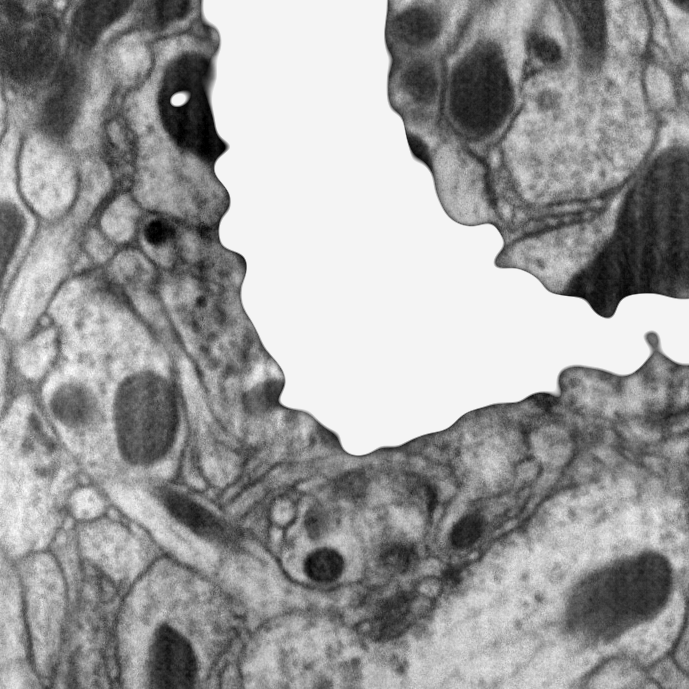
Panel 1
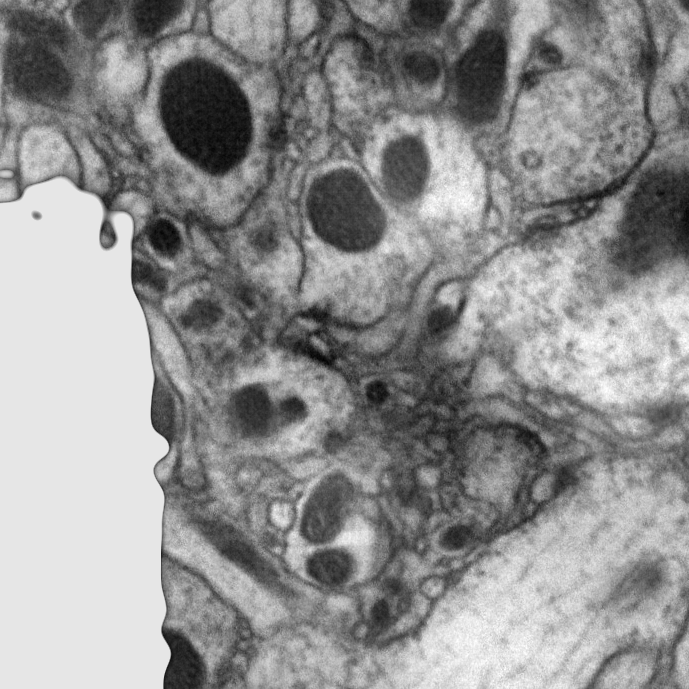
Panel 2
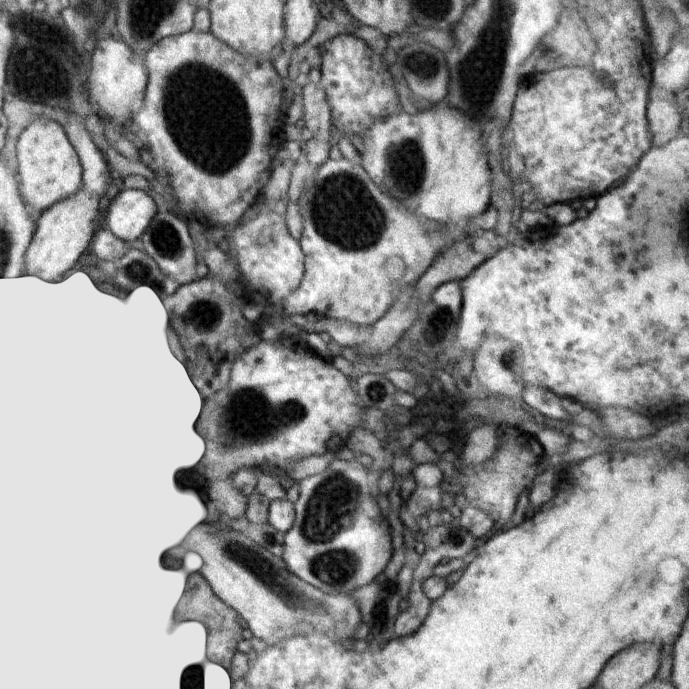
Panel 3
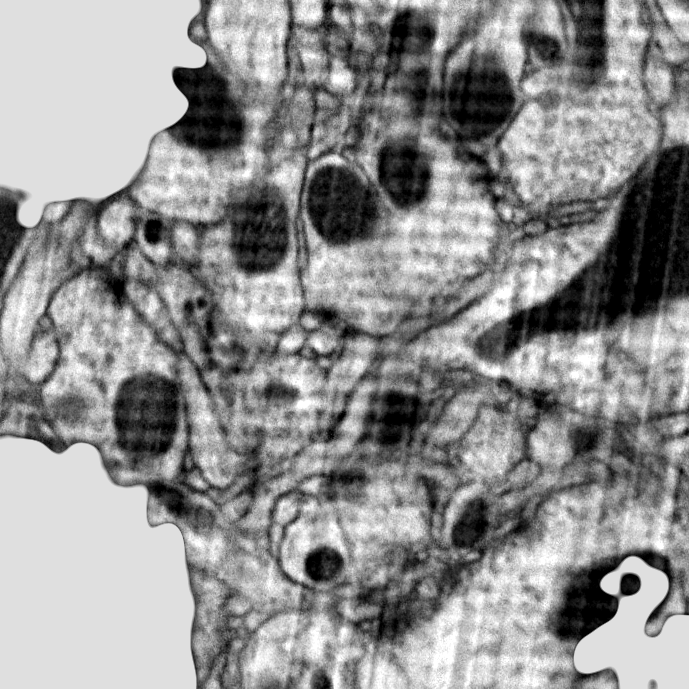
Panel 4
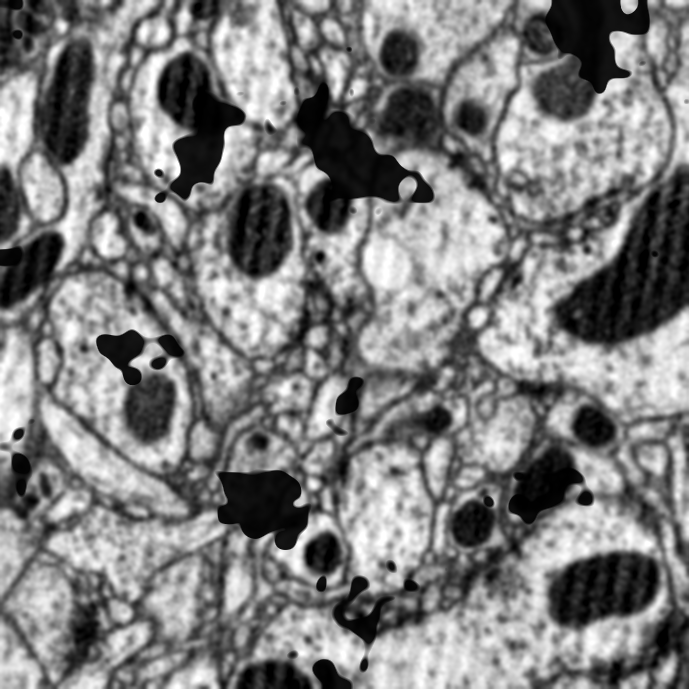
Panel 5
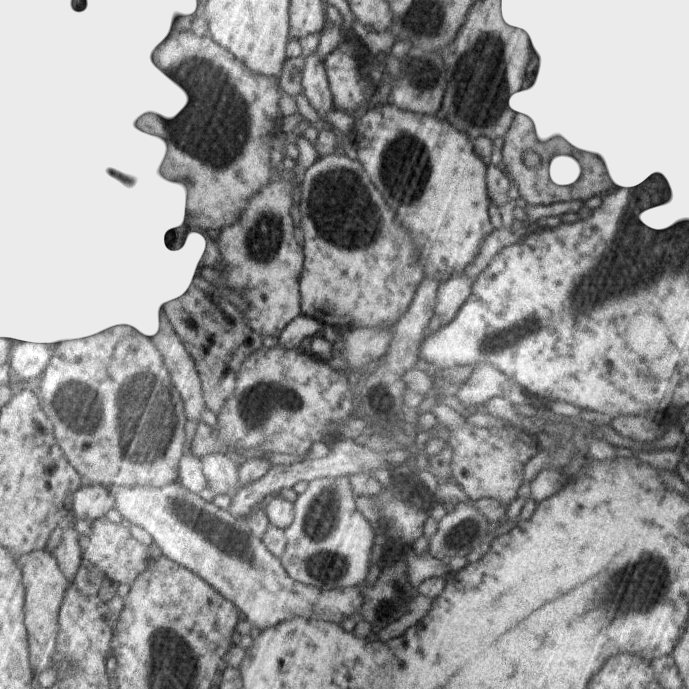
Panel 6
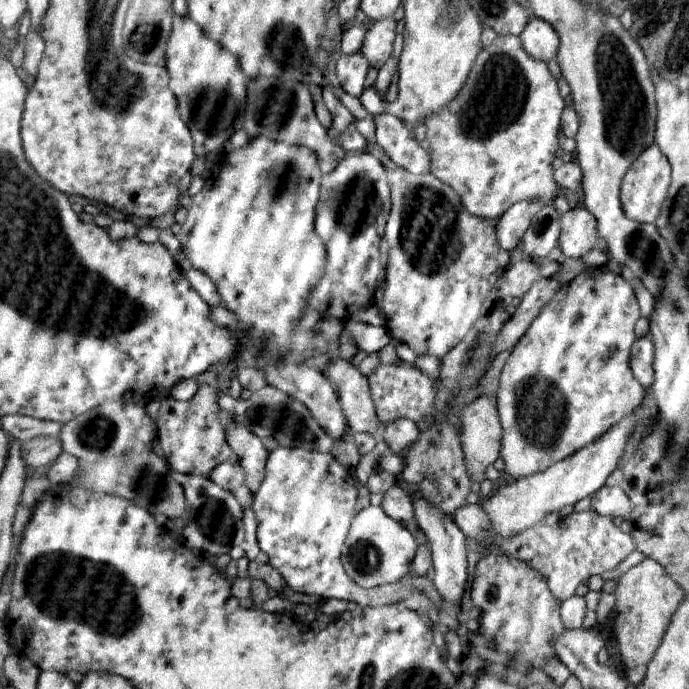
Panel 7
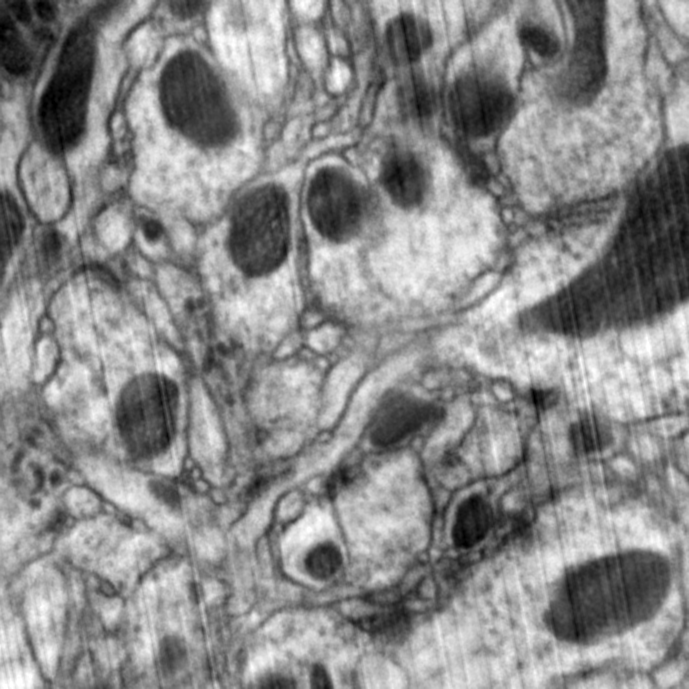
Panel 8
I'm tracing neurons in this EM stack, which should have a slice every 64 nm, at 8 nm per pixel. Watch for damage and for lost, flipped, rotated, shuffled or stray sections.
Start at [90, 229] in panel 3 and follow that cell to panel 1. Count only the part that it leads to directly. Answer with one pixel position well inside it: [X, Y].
[48, 263]

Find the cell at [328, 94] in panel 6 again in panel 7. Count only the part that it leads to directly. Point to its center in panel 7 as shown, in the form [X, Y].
[377, 47]

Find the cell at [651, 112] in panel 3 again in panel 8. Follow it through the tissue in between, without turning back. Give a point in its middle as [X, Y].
[657, 70]

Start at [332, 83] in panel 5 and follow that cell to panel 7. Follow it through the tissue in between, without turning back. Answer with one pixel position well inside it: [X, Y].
[352, 68]

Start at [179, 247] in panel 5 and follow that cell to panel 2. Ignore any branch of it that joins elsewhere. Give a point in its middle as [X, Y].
[207, 252]

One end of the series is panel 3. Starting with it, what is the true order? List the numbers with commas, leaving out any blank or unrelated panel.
3, 2, 6, 1, 4, 8, 7, 5

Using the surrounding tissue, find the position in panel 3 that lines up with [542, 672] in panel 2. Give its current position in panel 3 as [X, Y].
[542, 672]

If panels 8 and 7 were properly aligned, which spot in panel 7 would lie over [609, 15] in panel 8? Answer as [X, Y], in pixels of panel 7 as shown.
[79, 15]

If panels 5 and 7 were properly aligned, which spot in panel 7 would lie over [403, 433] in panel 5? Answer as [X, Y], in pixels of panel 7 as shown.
[285, 433]

